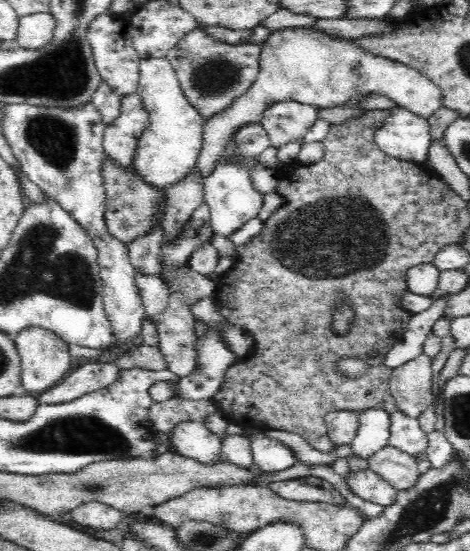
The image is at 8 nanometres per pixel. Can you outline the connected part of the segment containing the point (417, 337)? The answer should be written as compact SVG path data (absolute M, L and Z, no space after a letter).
M449 294L439 296L432 301L429 309L413 315L409 322L408 331L405 331L404 339L391 347L383 359L383 364L391 370L397 369L421 354L423 343L432 333L434 323L443 315L449 298Z

